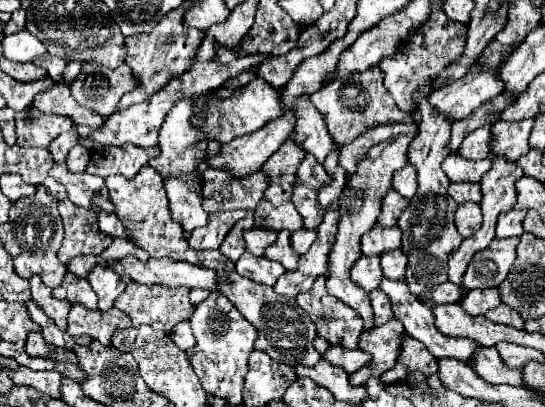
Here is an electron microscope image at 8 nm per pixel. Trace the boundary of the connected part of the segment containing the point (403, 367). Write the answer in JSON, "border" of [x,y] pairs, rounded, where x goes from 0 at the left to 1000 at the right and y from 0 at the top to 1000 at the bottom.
{"border":[[[741,826],[738,830],[738,865],[727,885],[727,899],[705,914],[697,929],[705,943],[723,943],[723,939],[741,939],[752,914],[774,914],[782,924],[804,919],[804,880],[789,875],[782,850],[774,840]]]}

